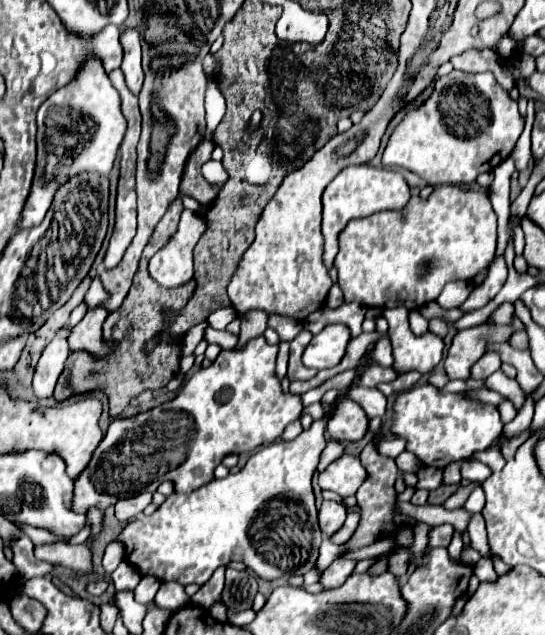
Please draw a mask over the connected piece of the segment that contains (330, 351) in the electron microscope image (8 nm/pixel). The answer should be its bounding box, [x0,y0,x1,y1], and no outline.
[302,325,352,369]

